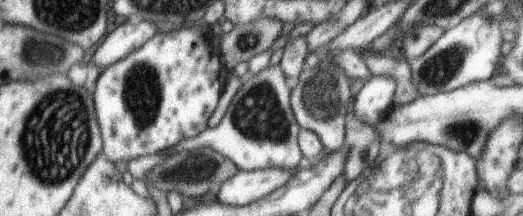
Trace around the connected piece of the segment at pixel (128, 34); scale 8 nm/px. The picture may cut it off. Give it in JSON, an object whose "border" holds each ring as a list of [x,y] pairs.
{"border":[[[144,20],[136,24],[128,22],[120,24],[102,40],[90,60],[92,65],[99,68],[97,74],[108,70],[117,62],[141,49],[152,37],[157,35],[158,26],[155,22]]]}

